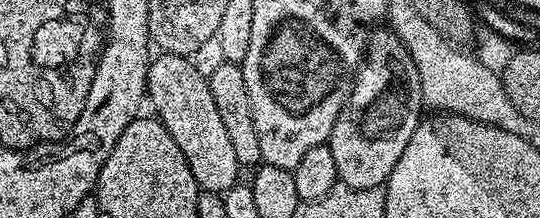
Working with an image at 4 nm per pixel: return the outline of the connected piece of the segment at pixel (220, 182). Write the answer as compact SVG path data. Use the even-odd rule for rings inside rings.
M160 52L159 58L152 60L147 67L147 92L146 100L155 104L154 116L173 135L173 143L181 147L181 155L185 155L185 163L189 163L189 171L193 171L193 181L198 183L200 189L224 193L229 187L237 184L237 169L239 160L233 152L233 143L225 132L225 122L217 111L217 103L213 103L213 91L209 91L209 83L204 74L199 74L199 69L194 65L191 57L182 57L172 53Z

